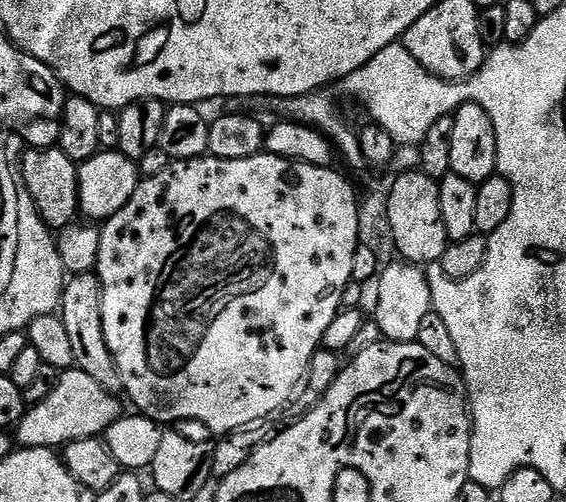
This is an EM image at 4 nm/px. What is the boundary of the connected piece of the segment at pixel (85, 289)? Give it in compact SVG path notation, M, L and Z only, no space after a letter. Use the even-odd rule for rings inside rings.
M74 274L66 278L65 288L61 290L59 314L63 325L67 325L67 333L71 337L71 350L75 352L76 370L87 373L103 389L112 395L120 396L125 390L123 377L119 377L119 369L111 357L111 349L107 349L107 341L103 337L103 305L101 304L101 283L96 274Z

